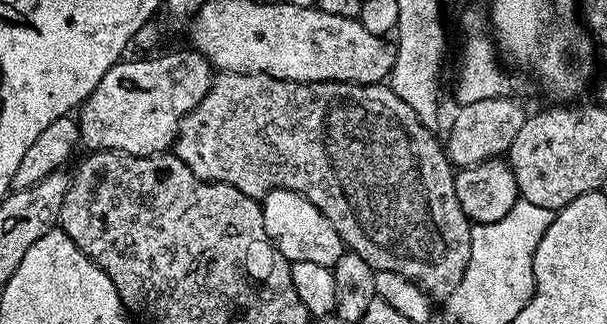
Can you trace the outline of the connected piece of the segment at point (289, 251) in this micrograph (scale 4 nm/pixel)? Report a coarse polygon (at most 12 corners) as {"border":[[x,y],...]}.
{"border":[[298,192],[264,196],[269,241],[292,263],[331,269],[334,225]]}

